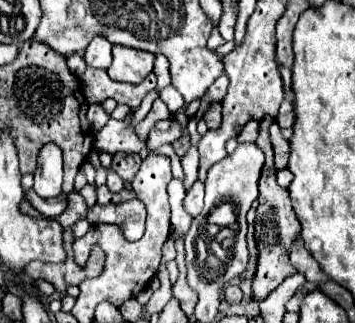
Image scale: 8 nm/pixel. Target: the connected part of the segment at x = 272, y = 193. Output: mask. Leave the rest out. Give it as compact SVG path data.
M271 117L261 119L259 137L255 141L261 147L261 151L265 153L265 165L263 165L261 181L259 181L261 209L257 209L257 219L255 219L255 239L257 239L257 247L259 247L259 265L257 265L257 273L255 273L255 279L253 279L253 297L255 299L265 299L277 285L281 285L293 273L297 273L297 269L289 263L289 247L291 247L293 235L297 235L297 231L299 231L299 221L295 217L295 211L293 211L291 199L287 195L287 189L279 187L275 183L273 149L271 149L271 141L269 141L271 123L275 123L275 119L271 119Z

